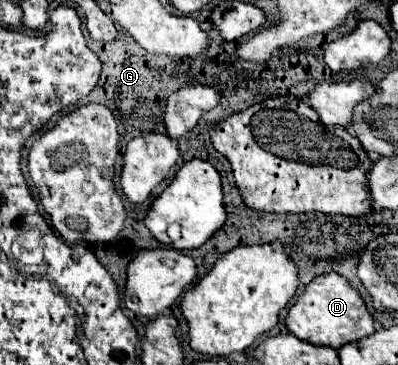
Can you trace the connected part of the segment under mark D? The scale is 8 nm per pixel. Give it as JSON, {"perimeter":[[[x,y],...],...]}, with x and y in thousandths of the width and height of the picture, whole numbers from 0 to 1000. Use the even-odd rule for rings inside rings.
{"perimeter":[[[847,748],[807,753],[802,764],[786,764],[786,775],[771,781],[766,803],[751,808],[746,830],[726,847],[716,890],[736,918],[746,918],[761,934],[791,945],[827,945],[837,956],[852,956],[872,940],[902,934],[942,912],[942,874],[922,852],[907,803]]]}

